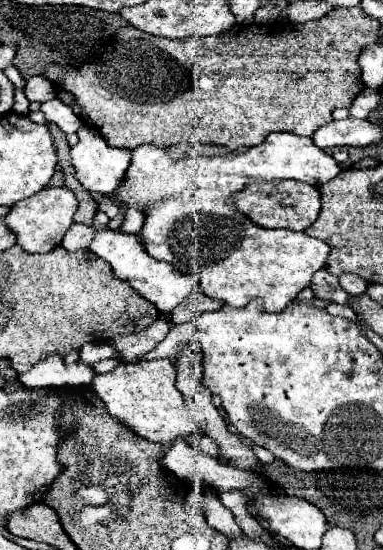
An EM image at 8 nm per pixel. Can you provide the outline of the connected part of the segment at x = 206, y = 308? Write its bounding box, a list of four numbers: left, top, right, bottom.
[170,290,224,324]

